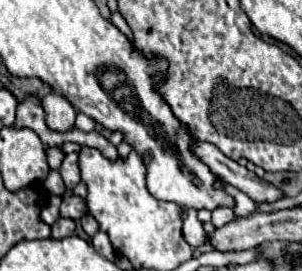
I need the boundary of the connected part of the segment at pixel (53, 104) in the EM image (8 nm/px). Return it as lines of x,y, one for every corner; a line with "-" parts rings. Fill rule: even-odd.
48,93
42,99
42,107
46,113
46,125
54,131
68,131
74,127
74,119
76,119
76,111
74,107
68,103
66,97
62,97
60,93

